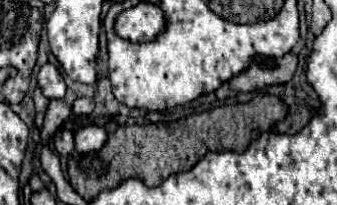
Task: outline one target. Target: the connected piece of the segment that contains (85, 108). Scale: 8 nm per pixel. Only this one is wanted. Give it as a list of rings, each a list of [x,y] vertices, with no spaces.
[[[78,99],[74,105],[72,105],[72,111],[76,115],[90,115],[94,111],[94,101],[92,99]]]

